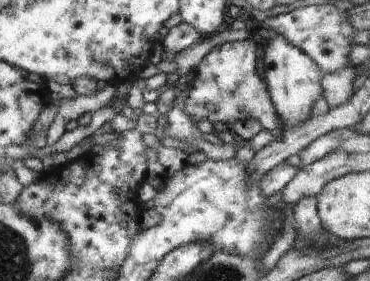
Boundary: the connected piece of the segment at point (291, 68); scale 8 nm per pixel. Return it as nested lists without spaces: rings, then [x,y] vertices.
[[[276,35],[270,40],[265,48],[263,60],[265,61],[266,88],[279,117],[285,124],[283,129],[305,123],[313,116],[310,114],[312,105],[323,95],[320,83],[325,74],[311,58],[291,45],[282,35]]]

